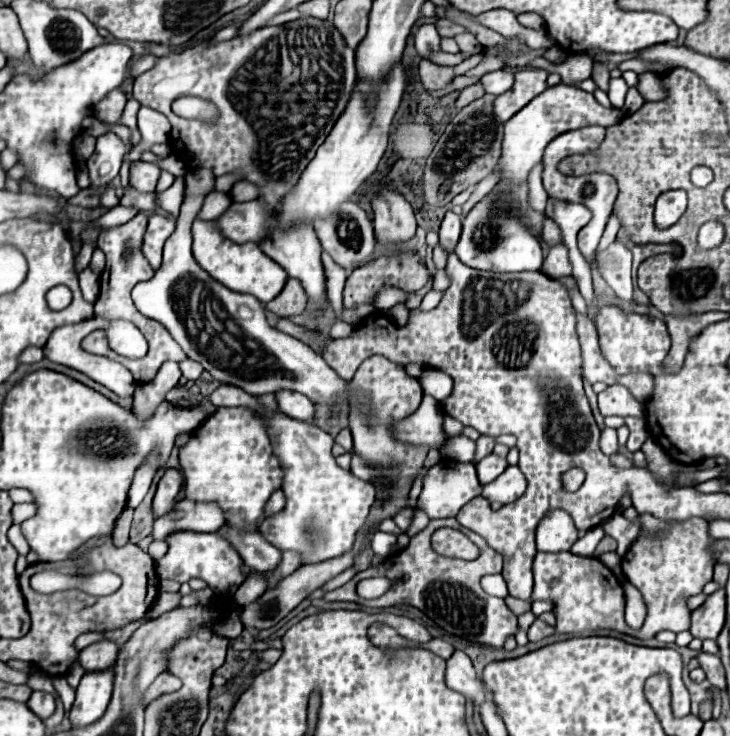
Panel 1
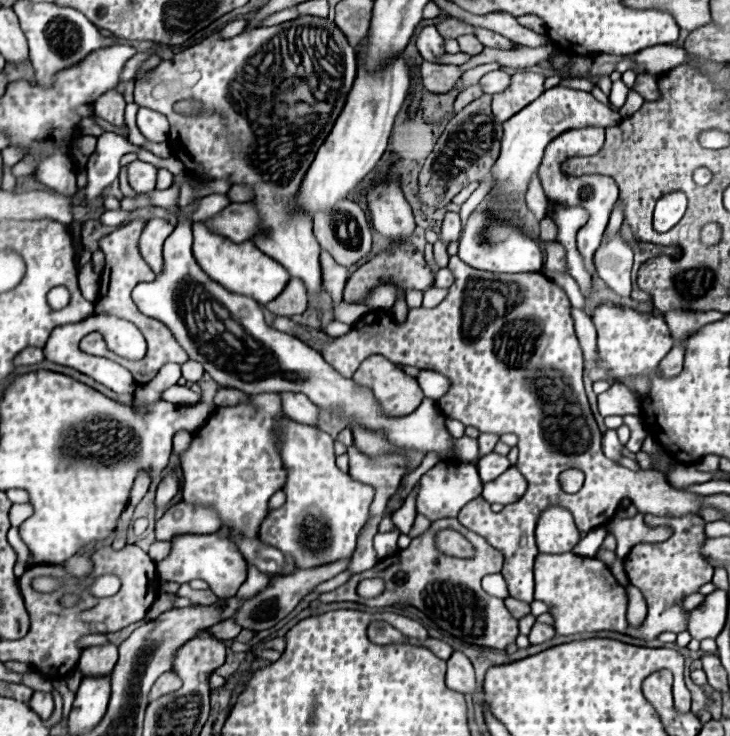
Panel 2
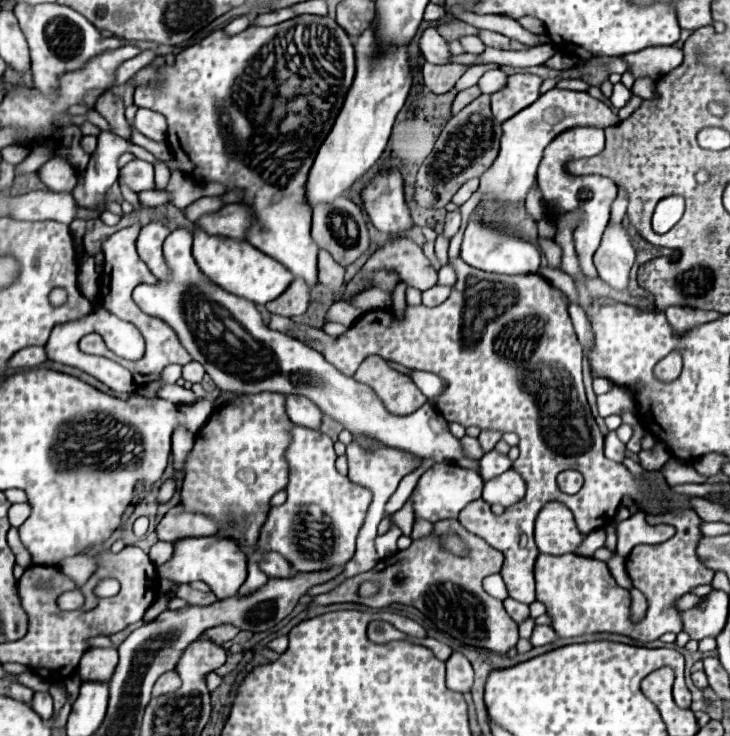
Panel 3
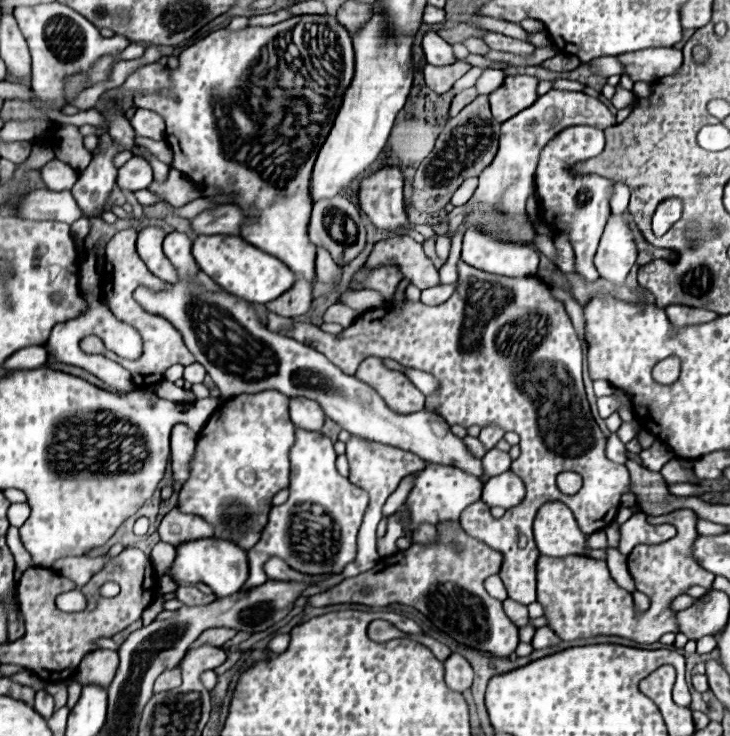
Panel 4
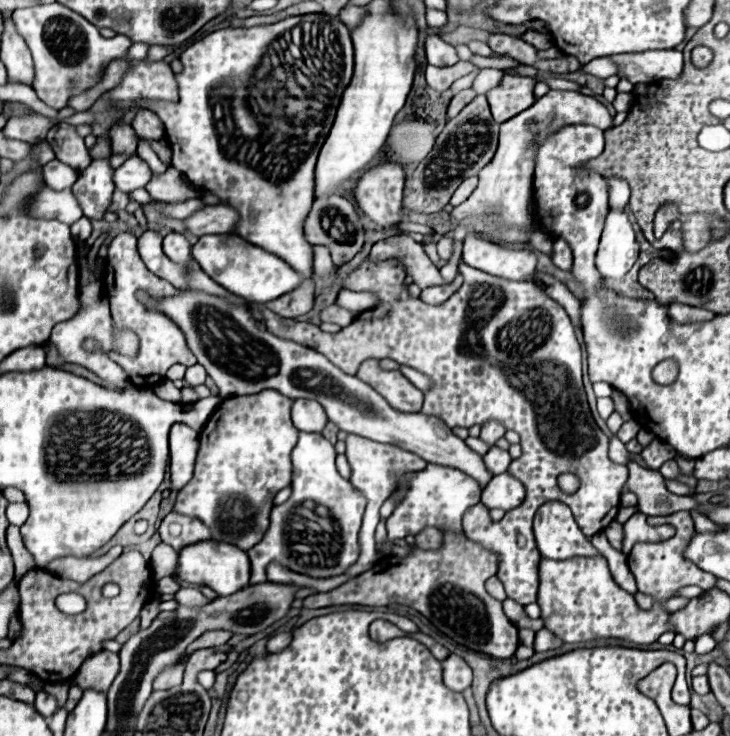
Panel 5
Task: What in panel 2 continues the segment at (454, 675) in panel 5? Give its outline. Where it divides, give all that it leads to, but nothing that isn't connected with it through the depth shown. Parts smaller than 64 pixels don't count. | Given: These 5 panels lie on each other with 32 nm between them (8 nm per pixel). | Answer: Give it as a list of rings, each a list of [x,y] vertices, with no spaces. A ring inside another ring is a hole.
[[[454,652],[448,658],[446,686],[450,690],[462,692],[462,694],[474,694],[474,692],[478,692],[476,678],[474,678],[474,668],[472,668],[470,660],[462,652]]]

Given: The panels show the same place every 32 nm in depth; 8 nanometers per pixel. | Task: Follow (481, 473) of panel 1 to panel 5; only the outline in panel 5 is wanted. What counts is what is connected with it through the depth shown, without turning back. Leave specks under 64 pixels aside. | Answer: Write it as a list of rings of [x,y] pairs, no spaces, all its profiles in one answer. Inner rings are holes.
[[[490,448],[488,452],[486,452],[486,456],[484,456],[484,464],[486,464],[486,468],[488,468],[488,472],[490,474],[502,474],[502,472],[506,472],[506,468],[508,468],[508,464],[512,462],[512,458],[510,458],[510,454],[508,454],[508,450],[500,450],[500,448]]]

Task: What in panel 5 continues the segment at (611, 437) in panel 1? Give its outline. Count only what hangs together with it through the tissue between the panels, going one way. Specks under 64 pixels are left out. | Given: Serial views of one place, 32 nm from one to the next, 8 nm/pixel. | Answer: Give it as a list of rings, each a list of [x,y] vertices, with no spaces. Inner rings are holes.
[[[616,436],[610,438],[610,460],[616,464],[632,462],[632,454],[626,450],[626,446]]]

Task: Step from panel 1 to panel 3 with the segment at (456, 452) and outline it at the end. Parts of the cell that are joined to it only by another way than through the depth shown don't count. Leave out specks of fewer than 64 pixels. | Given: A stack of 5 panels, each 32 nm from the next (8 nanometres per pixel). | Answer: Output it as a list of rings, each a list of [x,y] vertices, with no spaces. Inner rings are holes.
[[[464,436],[460,442],[462,442],[462,446],[464,446],[464,452],[466,452],[466,456],[468,456],[468,458],[476,458],[476,460],[480,460],[480,458],[484,456],[484,452],[480,450],[482,446],[478,444],[478,438]]]

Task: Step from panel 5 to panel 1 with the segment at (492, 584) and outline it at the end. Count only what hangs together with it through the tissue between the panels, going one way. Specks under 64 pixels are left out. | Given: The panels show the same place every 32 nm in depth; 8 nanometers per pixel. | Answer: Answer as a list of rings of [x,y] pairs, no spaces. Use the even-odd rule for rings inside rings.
[[[488,574],[482,578],[482,588],[490,594],[490,596],[496,596],[496,598],[506,598],[508,596],[508,590],[506,590],[506,582],[500,574]]]

